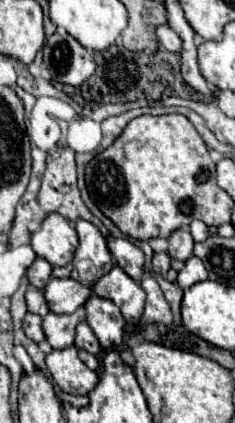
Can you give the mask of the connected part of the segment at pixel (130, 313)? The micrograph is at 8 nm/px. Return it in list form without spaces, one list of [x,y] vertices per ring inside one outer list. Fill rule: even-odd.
[[[113,266],[113,270],[95,284],[95,294],[113,300],[121,308],[125,320],[139,320],[143,314],[145,292],[119,266]]]

